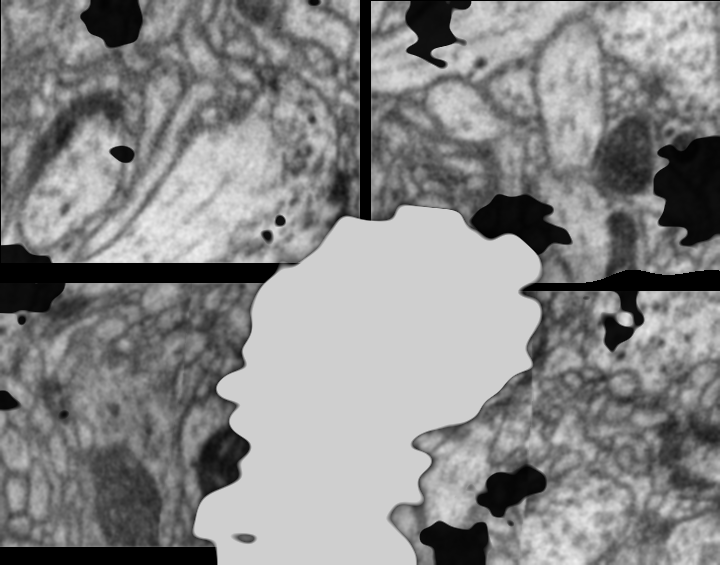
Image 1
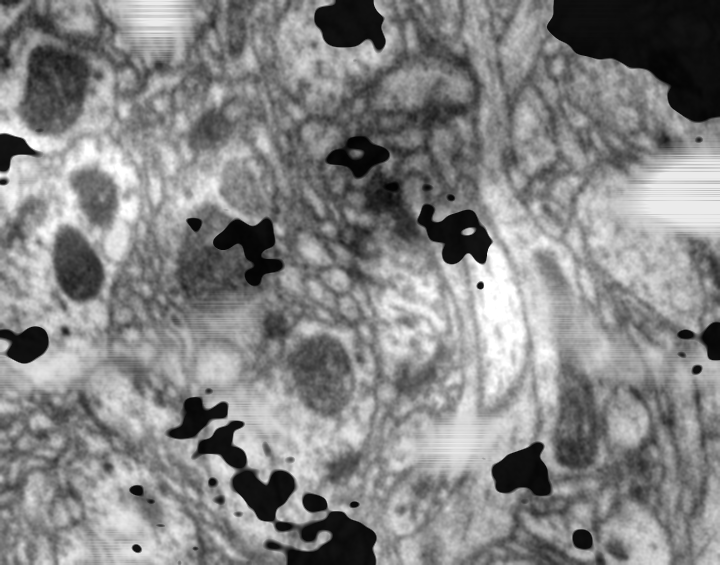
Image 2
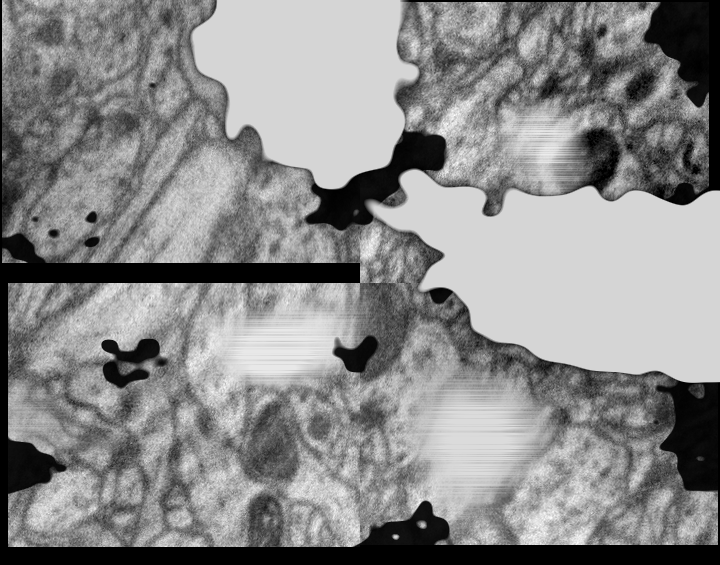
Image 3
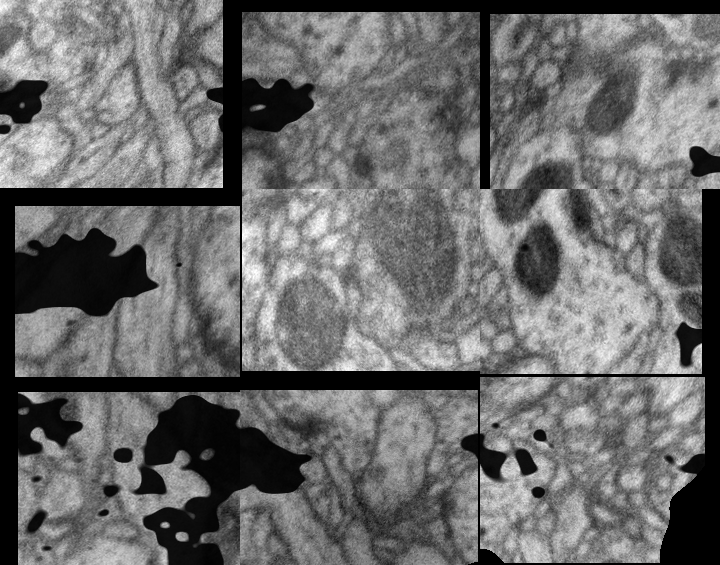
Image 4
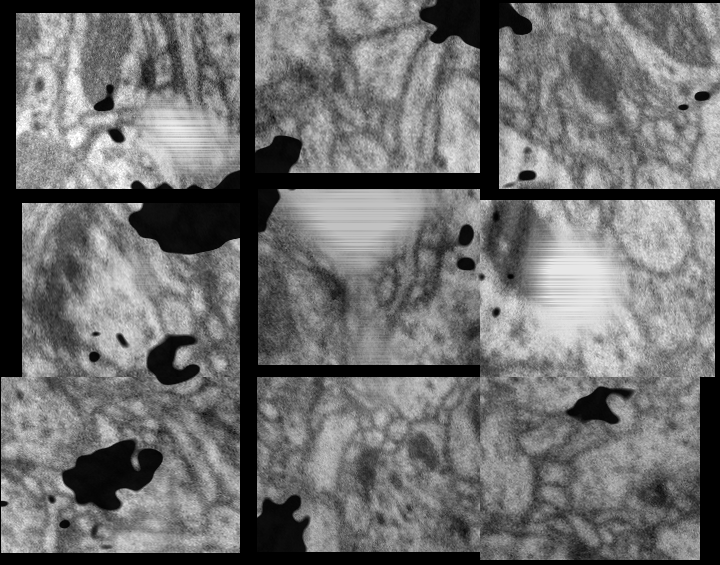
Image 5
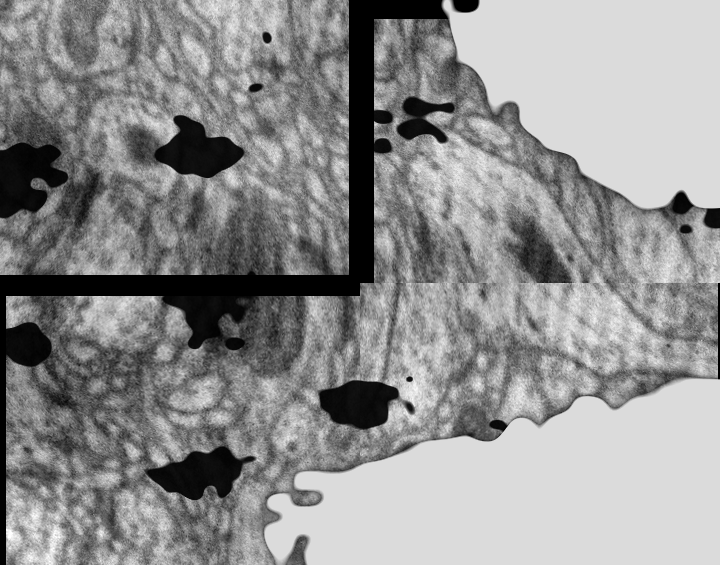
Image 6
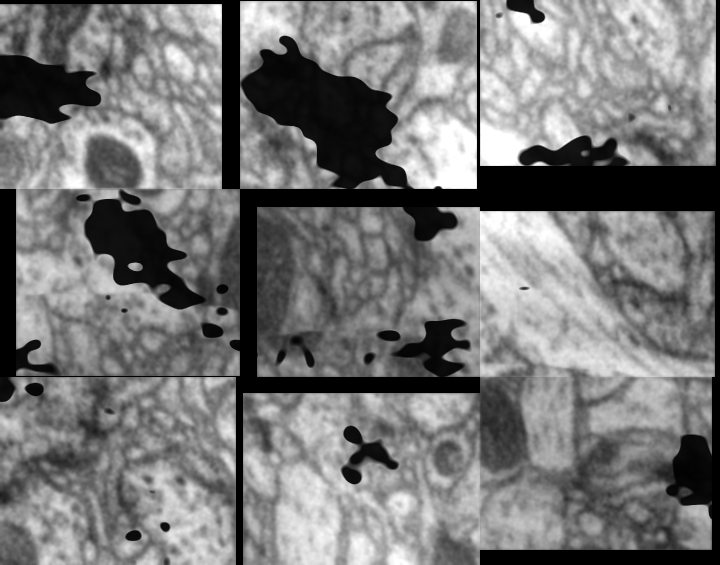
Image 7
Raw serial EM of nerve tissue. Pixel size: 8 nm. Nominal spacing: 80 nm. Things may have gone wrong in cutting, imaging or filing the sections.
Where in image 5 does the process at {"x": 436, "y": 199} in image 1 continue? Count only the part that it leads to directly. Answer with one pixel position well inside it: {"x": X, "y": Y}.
{"x": 691, "y": 543}

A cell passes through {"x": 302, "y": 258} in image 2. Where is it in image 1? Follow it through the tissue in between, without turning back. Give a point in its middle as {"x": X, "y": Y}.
{"x": 16, "y": 453}

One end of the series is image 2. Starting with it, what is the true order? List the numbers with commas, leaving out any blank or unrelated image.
2, 4, 3, 1, 7, 6, 5

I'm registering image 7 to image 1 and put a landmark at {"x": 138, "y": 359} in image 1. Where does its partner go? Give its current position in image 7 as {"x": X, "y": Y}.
{"x": 189, "y": 122}

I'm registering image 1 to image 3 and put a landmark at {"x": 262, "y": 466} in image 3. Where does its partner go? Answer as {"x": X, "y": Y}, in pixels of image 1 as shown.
{"x": 619, "y": 183}

